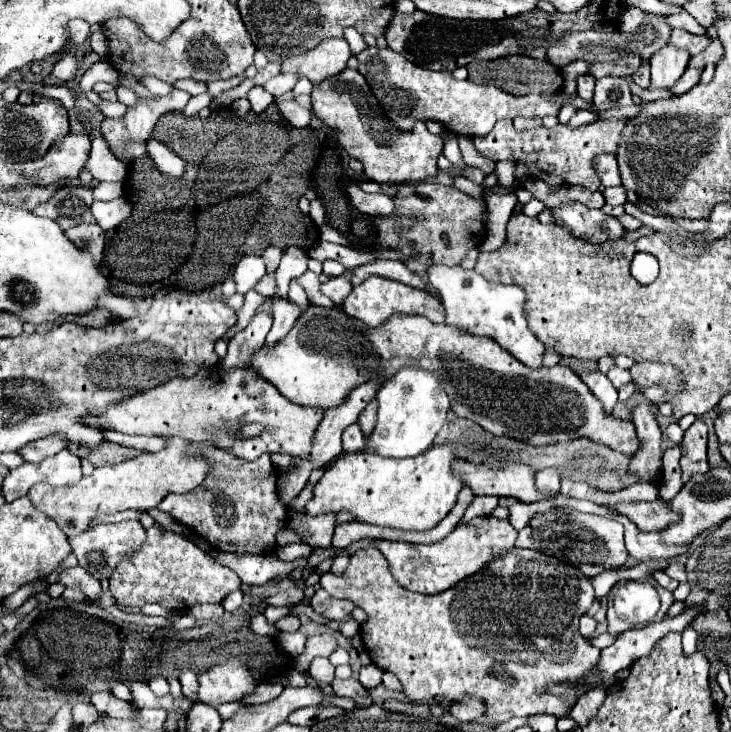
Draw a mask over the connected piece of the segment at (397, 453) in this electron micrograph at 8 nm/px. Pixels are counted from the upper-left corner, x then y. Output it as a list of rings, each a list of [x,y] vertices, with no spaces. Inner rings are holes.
[[[403,368],[393,378],[389,378],[377,392],[377,424],[365,440],[365,448],[387,458],[411,458],[425,452],[441,426],[447,420],[449,398],[441,388],[441,382],[427,370]]]

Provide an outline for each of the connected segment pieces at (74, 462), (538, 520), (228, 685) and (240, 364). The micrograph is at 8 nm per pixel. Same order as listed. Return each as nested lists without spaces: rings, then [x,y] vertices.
[[[67,448],[55,456],[45,458],[39,464],[21,464],[15,470],[9,470],[3,494],[7,502],[13,502],[27,494],[33,484],[53,484],[53,486],[71,486],[81,480],[81,464],[75,454]]]
[[[555,508],[545,514],[537,514],[519,532],[517,548],[531,548],[549,556],[557,556],[557,560],[565,560],[567,564],[579,568],[587,578],[597,576],[605,570],[617,570],[629,558],[623,542],[623,526],[619,522],[605,516],[581,514],[569,508]]]
[[[235,658],[199,674],[199,702],[209,706],[239,700],[255,692],[255,688],[257,684],[249,670]]]
[[[255,314],[251,324],[229,342],[229,350],[227,356],[221,360],[221,366],[225,366],[225,370],[247,368],[255,350],[259,350],[265,344],[265,336],[269,334],[269,330],[271,330],[271,316]]]

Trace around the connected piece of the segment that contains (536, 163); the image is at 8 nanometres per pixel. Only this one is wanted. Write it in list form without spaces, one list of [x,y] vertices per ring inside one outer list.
[[[503,118],[495,124],[495,128],[487,136],[477,136],[473,138],[475,150],[491,158],[493,162],[499,160],[513,160],[515,164],[525,164],[529,168],[529,178],[535,180],[545,180],[547,184],[561,186],[561,184],[579,184],[591,192],[599,190],[599,176],[593,170],[593,158],[601,152],[615,154],[617,152],[617,142],[619,134],[623,130],[627,120],[597,120],[579,128],[569,128],[563,124],[557,124],[555,128],[533,128],[527,132],[517,132],[513,122],[509,118]]]

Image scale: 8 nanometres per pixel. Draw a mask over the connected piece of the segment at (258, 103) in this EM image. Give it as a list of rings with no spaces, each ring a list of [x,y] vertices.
[[[253,86],[247,92],[247,98],[251,102],[251,110],[253,112],[263,112],[273,102],[273,96],[265,88],[261,88],[261,86]]]

